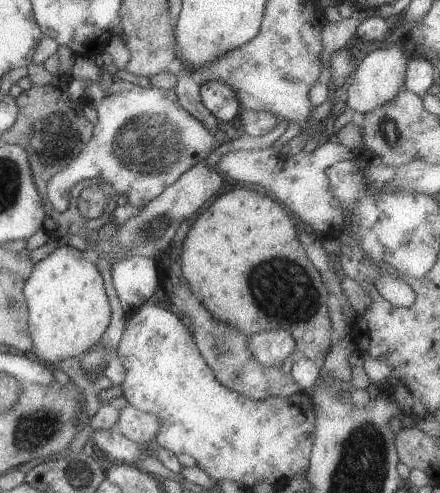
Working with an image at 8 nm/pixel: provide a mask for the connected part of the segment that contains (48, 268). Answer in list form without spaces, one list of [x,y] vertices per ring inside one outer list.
[[[71,245],[60,246],[44,259],[35,262],[22,287],[27,306],[27,330],[29,332],[34,355],[41,363],[53,368],[64,358],[78,357],[97,344],[108,326],[112,316],[106,299],[104,284],[98,270],[81,251]]]

